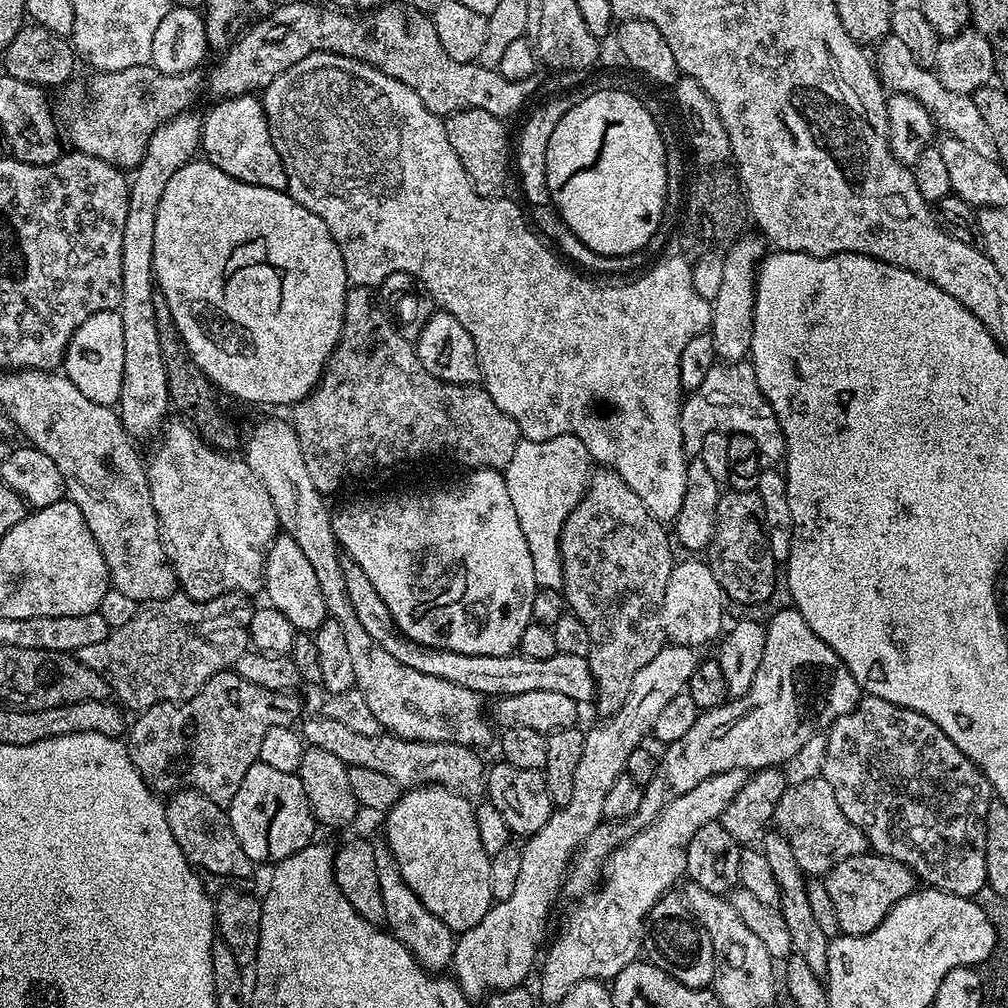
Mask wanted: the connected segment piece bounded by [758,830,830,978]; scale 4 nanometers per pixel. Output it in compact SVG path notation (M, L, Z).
M768 830L763 833L758 848L759 851L763 852L766 863L774 873L774 882L778 882L780 887L778 907L782 918L786 918L786 930L790 930L795 955L800 956L802 962L806 962L806 966L810 966L810 970L814 970L814 974L821 978L827 977L828 942L830 938L822 930L820 920L814 918L813 909L810 907L810 898L808 897L809 887L806 885L806 876L805 873L800 871L800 864L794 858L794 850L790 846L790 842L786 842L786 838L778 830Z

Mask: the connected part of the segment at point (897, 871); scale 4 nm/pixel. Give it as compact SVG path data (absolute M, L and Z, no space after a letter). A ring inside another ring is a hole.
M875 854L836 861L822 881L829 891L830 902L834 902L837 929L846 936L861 936L877 928L893 906L910 895L918 884L905 864Z

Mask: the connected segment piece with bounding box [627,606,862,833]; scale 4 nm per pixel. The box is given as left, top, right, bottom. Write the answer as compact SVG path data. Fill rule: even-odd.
M787 606L781 612L776 612L772 616L772 621L767 621L764 633L766 634L766 650L762 650L762 662L758 665L758 674L754 674L754 682L750 686L750 690L746 690L744 696L737 696L729 699L714 708L710 708L699 713L693 726L682 738L672 742L663 749L664 753L659 753L656 761L656 773L654 778L650 778L650 782L643 785L641 794L641 804L638 806L635 813L627 817L630 822L630 828L633 828L636 833L641 832L644 828L649 828L650 825L664 812L670 802L674 802L674 798L682 798L682 794L686 794L686 790L694 790L694 786L698 786L698 782L706 782L706 778L710 778L714 774L722 774L726 770L734 770L742 768L745 770L759 770L769 766L784 766L792 755L797 754L800 747L806 744L807 740L821 730L827 729L838 718L842 718L842 714L850 714L856 708L862 695L862 689L857 684L856 679L850 674L850 670L842 662L842 658L838 658L838 654L834 654L834 650L826 642L822 642L822 638L818 638L818 634L814 634L814 630L810 630L810 626L806 622L806 618L802 618L802 614L796 611L795 607Z

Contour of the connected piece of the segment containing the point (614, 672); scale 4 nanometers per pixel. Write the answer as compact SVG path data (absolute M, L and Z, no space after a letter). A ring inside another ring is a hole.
M600 466L589 475L588 489L585 490L584 497L576 503L574 510L570 510L570 514L560 531L560 561L562 562L562 574L564 575L562 591L567 607L580 619L582 626L586 626L586 630L592 639L593 649L588 653L586 659L596 683L594 705L596 704L597 710L601 712L600 716L604 718L614 715L622 704L626 702L635 674L642 666L646 666L666 645L664 627L662 626L662 606L666 598L666 586L670 582L670 574L674 567L674 559L672 560L672 552L668 549L668 538L670 542L669 533L667 532L667 536L660 528L663 528L661 521L652 519L652 516L648 513L648 507L642 502L642 498L638 498L638 494L634 494L634 490L630 490L630 486L626 486L626 482L622 482L619 474L613 472L610 468Z

